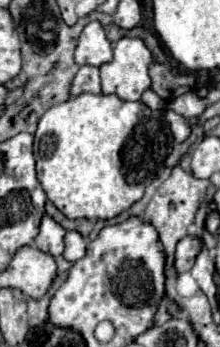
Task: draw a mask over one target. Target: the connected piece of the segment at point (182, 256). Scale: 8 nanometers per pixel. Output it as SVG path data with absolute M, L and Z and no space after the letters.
M184 237L182 241L178 241L176 245L176 255L174 255L174 269L178 273L190 271L194 265L194 259L200 251L200 241L194 237Z

